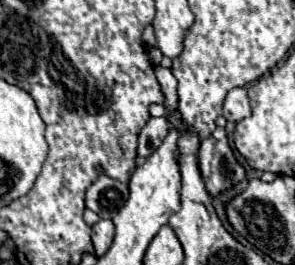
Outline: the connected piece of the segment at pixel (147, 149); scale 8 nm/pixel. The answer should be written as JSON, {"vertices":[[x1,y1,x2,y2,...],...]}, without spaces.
{"vertices":[[150,117,150,121,142,127,138,139,138,157,150,157,168,135,168,121,166,117]]}

